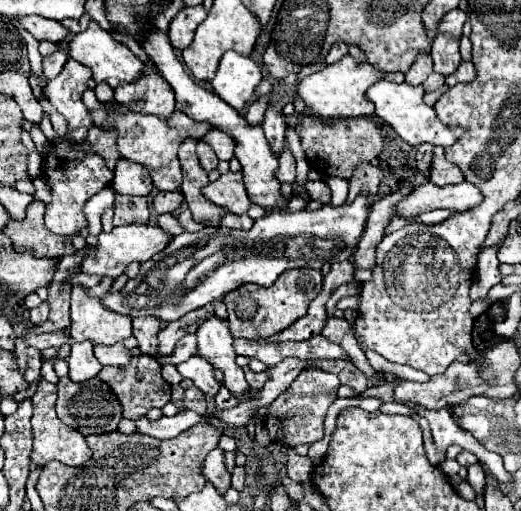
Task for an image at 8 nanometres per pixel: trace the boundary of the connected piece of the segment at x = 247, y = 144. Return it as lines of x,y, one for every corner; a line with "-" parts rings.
149,32
147,38
143,40
143,48
145,48
147,56
151,56
151,60
155,62
155,66
163,74
163,78
171,84
171,88
175,92
175,100
177,100
175,108
181,110
181,112
185,112
193,120
209,122
213,128
219,128
219,130
227,132
235,140
235,158
241,162
243,182
245,182
245,190
247,190
249,200
253,204
263,206
263,208
283,210
289,200
285,200
279,194
279,180
275,178
277,156
271,152
271,146
267,144
267,138
263,134
263,128
261,126
247,124
247,120
241,118
237,110
233,110
229,104
225,104
223,100
219,100
219,96
215,96
213,92
209,92
205,88
201,88
195,80
191,80
191,76
187,74
185,66
177,60
177,56
173,52
173,46
169,44
169,38
165,34
161,34
161,32

